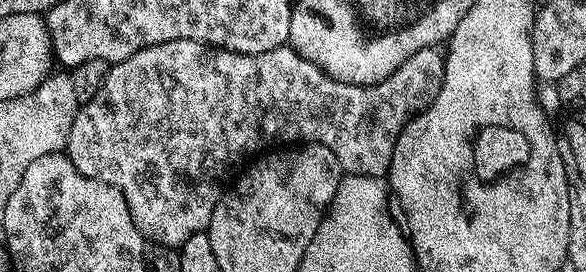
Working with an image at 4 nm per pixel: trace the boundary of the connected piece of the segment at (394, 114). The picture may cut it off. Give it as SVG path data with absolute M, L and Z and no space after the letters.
M194 40L163 42L159 45L141 49L135 54L131 54L126 60L114 63L110 67L107 78L103 82L101 89L95 94L95 98L91 98L78 107L77 117L71 122L69 137L65 143L64 151L79 174L87 178L102 180L105 184L113 184L114 187L121 191L127 206L131 210L131 218L146 241L152 242L157 246L177 248L183 242L187 242L187 238L191 238L191 234L204 232L208 229L211 222L211 214L215 210L219 199L217 180L226 179L225 181L228 181L250 159L249 152L253 152L252 154L258 153L261 149L268 147L269 145L267 144L277 139L280 135L285 139L285 142L301 139L306 143L324 145L335 154L335 158L339 158L342 173L350 176L384 177L391 166L391 154L395 150L395 142L399 138L403 126L410 118L423 111L435 98L435 94L439 94L444 73L445 57L436 47L424 48L415 54L411 54L411 58L407 58L407 62L399 65L395 70L395 74L383 78L383 82L378 84L352 84L348 81L334 79L333 76L322 71L320 65L307 62L305 56L300 56L296 49L291 46L267 50L263 54L248 56L238 52L218 50L208 44L200 44Z

